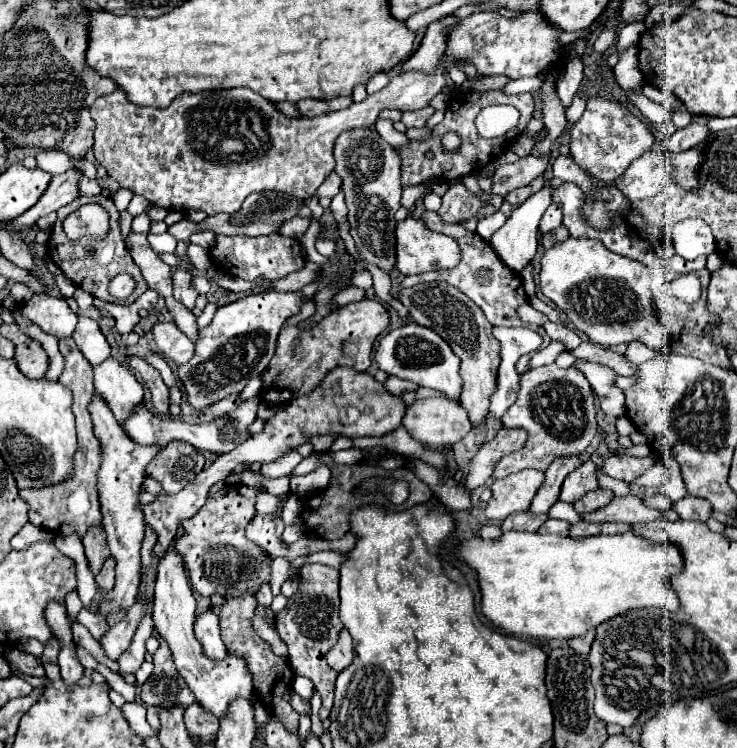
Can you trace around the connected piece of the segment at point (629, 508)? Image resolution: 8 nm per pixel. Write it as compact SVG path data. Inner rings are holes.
M614 496L604 508L588 512L582 516L586 522L628 522L628 524L644 524L660 518L662 514L654 508L642 504L636 496Z

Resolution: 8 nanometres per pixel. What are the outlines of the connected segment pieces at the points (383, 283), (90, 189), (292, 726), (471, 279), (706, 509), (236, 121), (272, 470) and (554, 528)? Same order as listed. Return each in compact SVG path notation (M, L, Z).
M364 264L364 268L366 268L366 270L372 274L372 278L374 278L374 290L376 290L376 296L378 296L380 300L388 302L388 304L400 314L400 318L406 318L406 316L408 316L408 308L406 308L402 302L398 302L398 300L390 294L390 288L392 288L390 274L384 272L384 270L380 270L380 268L374 266L374 264Z
M84 174L80 176L80 182L78 182L78 194L80 194L80 196L96 196L96 194L100 194L100 192L102 192L102 188L98 186L96 180L90 180L90 178L86 178Z
M240 596L240 598L228 598L220 610L220 630L222 630L222 640L226 644L226 648L232 654L238 654L240 658L246 660L248 670L254 678L254 690L258 692L260 700L270 704L270 712L274 716L278 716L280 720L284 720L286 728L290 732L298 730L298 714L292 710L288 696L290 696L290 688L282 690L282 698L280 694L276 694L276 690L272 692L272 686L290 686L292 684L292 668L286 660L280 660L278 656L272 656L272 652L268 652L268 644L264 644L264 640L260 640L260 636L256 636L256 632L252 632L252 612L256 608L256 598L254 596Z
M424 210L420 220L426 224L426 228L432 228L434 232L442 232L446 236L452 236L460 250L462 250L462 260L456 268L452 270L440 270L440 272L428 272L428 274L418 274L413 276L404 276L402 280L402 288L415 286L420 283L432 284L438 280L444 280L456 288L460 288L466 296L470 296L470 300L474 300L486 314L488 322L494 326L530 326L532 330L536 330L542 336L543 342L541 348L545 348L551 342L548 334L544 332L542 326L532 326L532 324L524 324L518 320L516 316L516 308L524 302L528 302L528 296L522 288L522 278L518 272L512 272L508 266L502 264L502 260L496 256L496 252L492 250L492 246L488 242L484 242L476 232L468 232L462 226L452 226L452 224L440 224L440 218L436 214L432 214L430 210Z
M686 496L672 506L680 518L684 520L696 520L696 522L706 522L712 516L712 506L706 500Z
M438 64L434 76L424 76L420 72L396 74L386 88L366 96L360 104L352 104L346 110L316 118L288 118L282 112L276 112L272 102L264 100L250 88L184 94L164 110L130 104L124 92L118 88L108 96L100 96L90 106L92 120L96 122L92 152L96 162L106 168L108 176L112 176L122 188L144 196L154 206L162 206L166 210L204 210L208 216L220 212L234 214L240 210L246 196L254 192L282 192L300 200L312 198L316 188L334 170L332 146L344 130L372 128L384 108L396 108L404 112L424 108L442 88L444 68Z
M288 452L288 456L282 456L280 460L274 460L274 462L268 462L268 464L262 464L262 474L266 478L280 478L280 476L286 476L286 474L292 474L294 468L302 462L302 456L298 452Z
M548 518L548 522L544 522L544 524L542 524L540 532L552 532L552 534L562 534L562 536L566 536L566 534L568 534L568 528L570 528L570 524L568 524L568 522Z

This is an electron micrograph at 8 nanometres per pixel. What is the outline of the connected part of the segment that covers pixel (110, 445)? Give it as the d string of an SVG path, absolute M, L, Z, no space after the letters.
M92 400L90 404L92 412L92 422L94 422L94 432L98 440L102 442L102 468L98 474L98 492L100 492L100 504L102 504L102 514L104 514L104 530L108 538L108 546L112 556L116 558L116 584L114 588L98 602L100 614L104 614L104 604L108 612L108 602L128 602L136 600L138 592L138 582L140 582L140 540L144 538L144 514L140 510L138 502L138 492L140 484L144 480L144 470L148 462L160 452L158 444L152 446L140 446L136 444L122 426L116 424L116 418L100 400Z

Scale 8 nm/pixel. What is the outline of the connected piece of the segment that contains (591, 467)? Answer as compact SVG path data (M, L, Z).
M592 460L580 464L580 468L576 468L572 474L566 476L564 484L562 484L562 492L560 492L560 500L564 502L574 502L580 496L584 496L586 492L592 492L598 488L598 478L596 478L596 464Z

